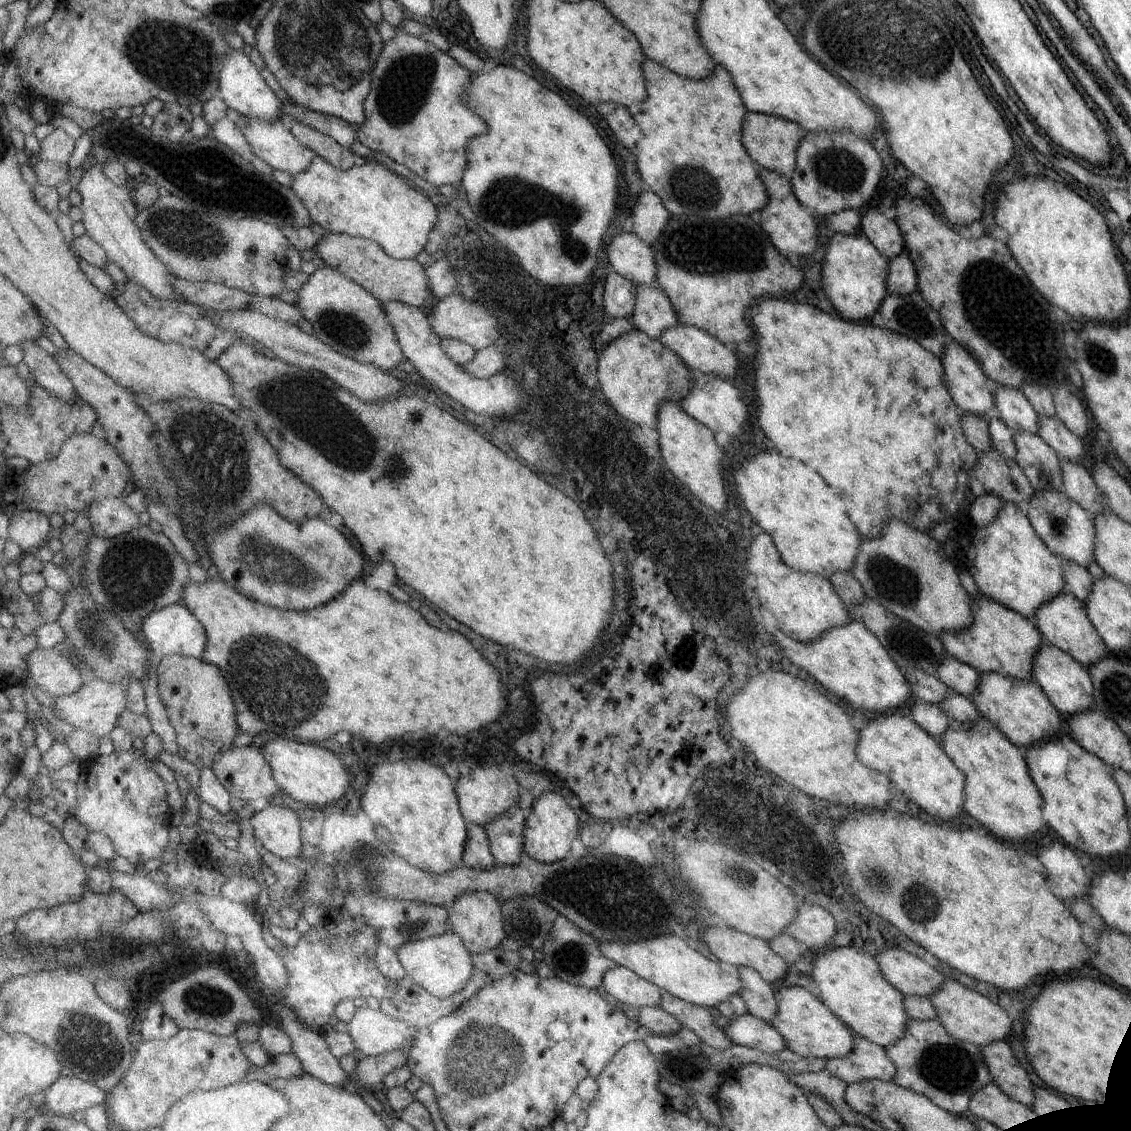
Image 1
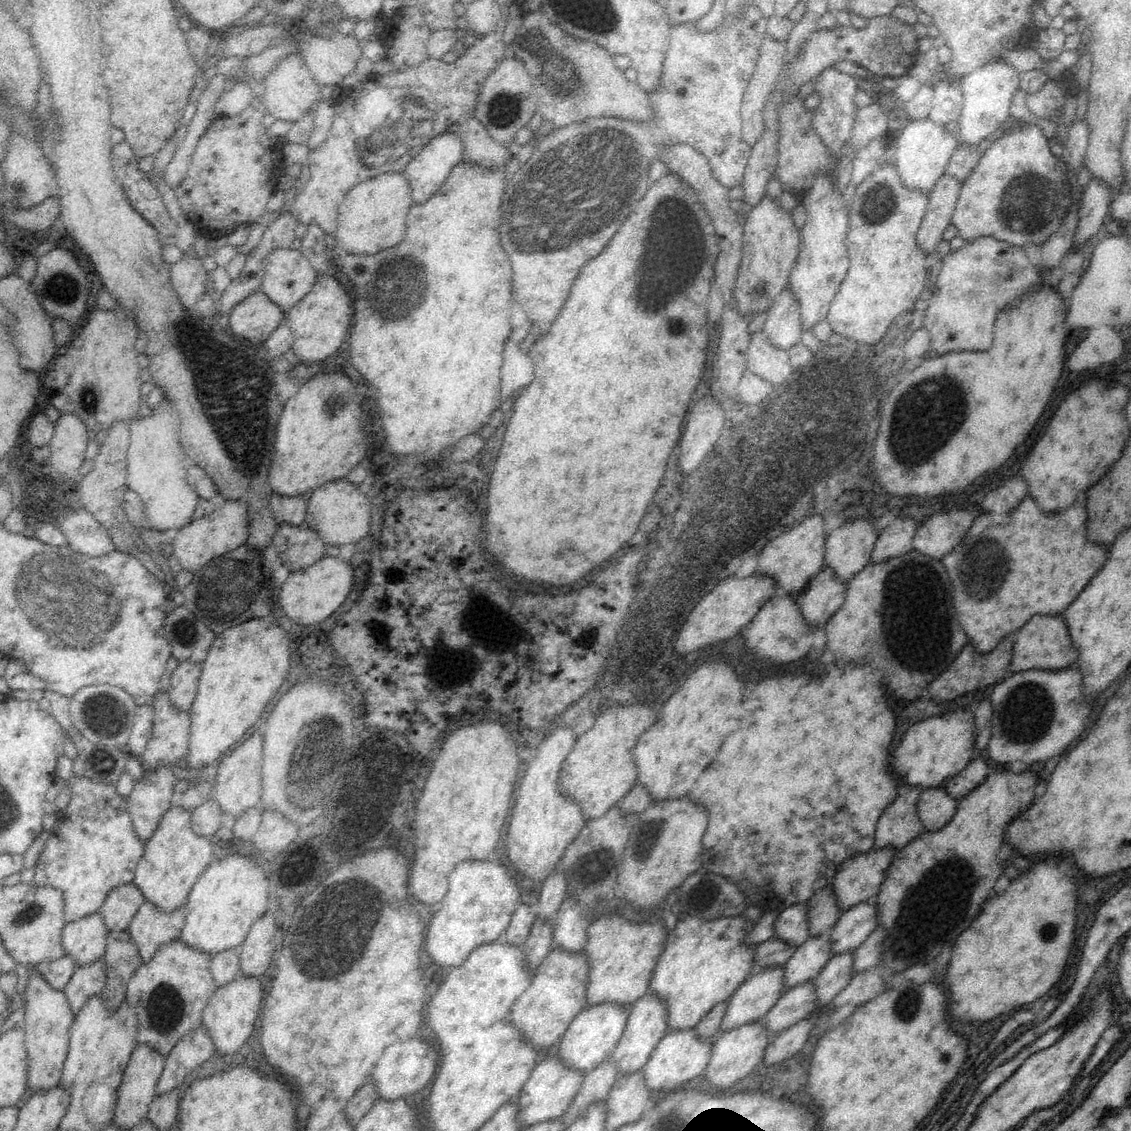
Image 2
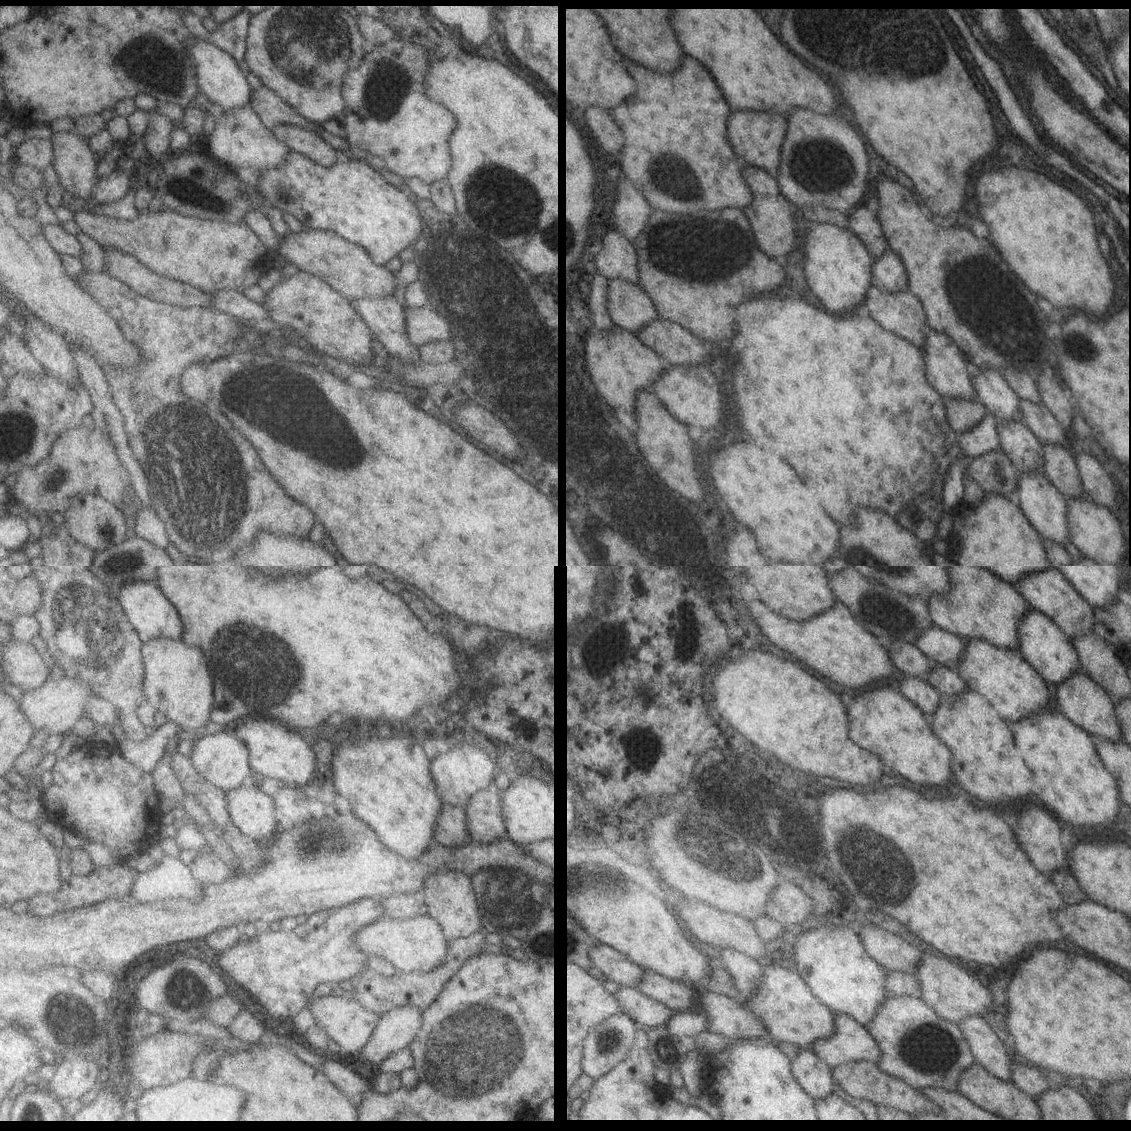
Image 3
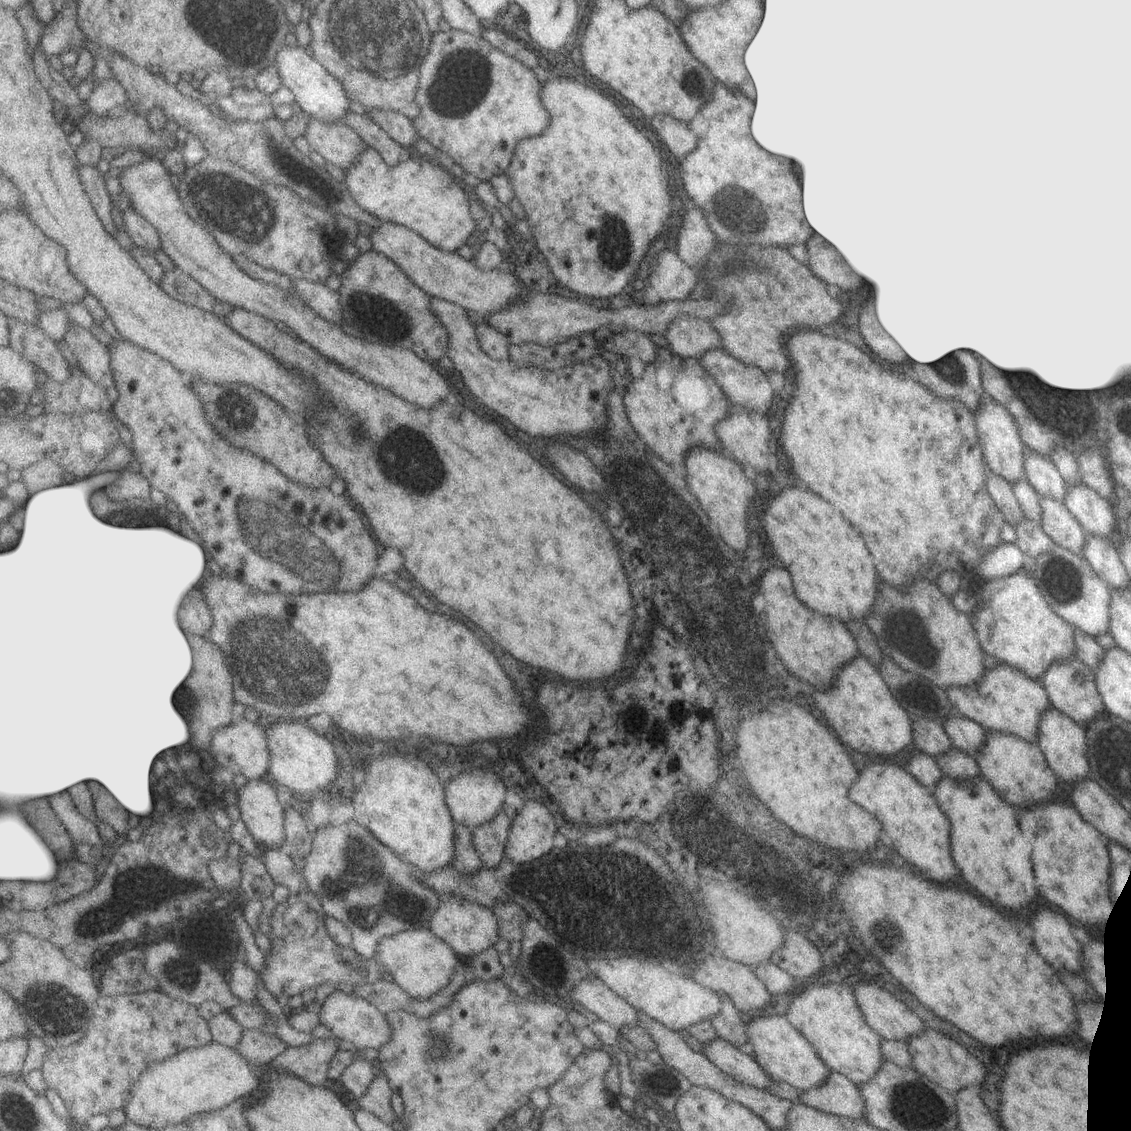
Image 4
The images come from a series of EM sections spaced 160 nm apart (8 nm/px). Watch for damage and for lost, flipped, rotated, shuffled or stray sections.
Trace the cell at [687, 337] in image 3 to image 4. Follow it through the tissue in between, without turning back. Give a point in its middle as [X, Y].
[745, 385]

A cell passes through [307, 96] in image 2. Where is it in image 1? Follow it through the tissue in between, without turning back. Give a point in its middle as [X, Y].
[97, 708]

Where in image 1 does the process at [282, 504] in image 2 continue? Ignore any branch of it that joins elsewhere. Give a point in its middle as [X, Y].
[479, 855]

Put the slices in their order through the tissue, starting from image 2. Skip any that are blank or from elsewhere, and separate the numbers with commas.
2, 3, 1, 4

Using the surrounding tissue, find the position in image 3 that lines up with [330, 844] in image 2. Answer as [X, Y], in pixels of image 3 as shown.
[787, 845]

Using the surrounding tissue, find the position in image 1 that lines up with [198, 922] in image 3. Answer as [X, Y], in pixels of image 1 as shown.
[210, 932]

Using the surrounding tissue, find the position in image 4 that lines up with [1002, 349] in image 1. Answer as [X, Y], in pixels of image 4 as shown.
[1020, 389]

